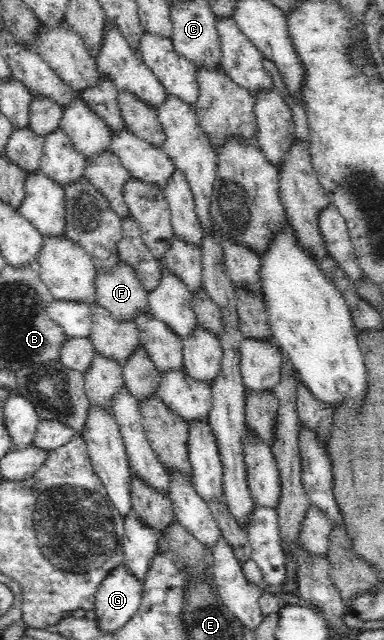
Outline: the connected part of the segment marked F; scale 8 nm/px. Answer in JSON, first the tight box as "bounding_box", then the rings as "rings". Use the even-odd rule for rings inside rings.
{"bounding_box":[97,262,151,321],"rings":[[[120,262],[114,269],[97,271],[97,302],[116,317],[117,321],[134,321],[138,312],[151,314],[148,292],[136,277],[134,269],[126,263]]]}

